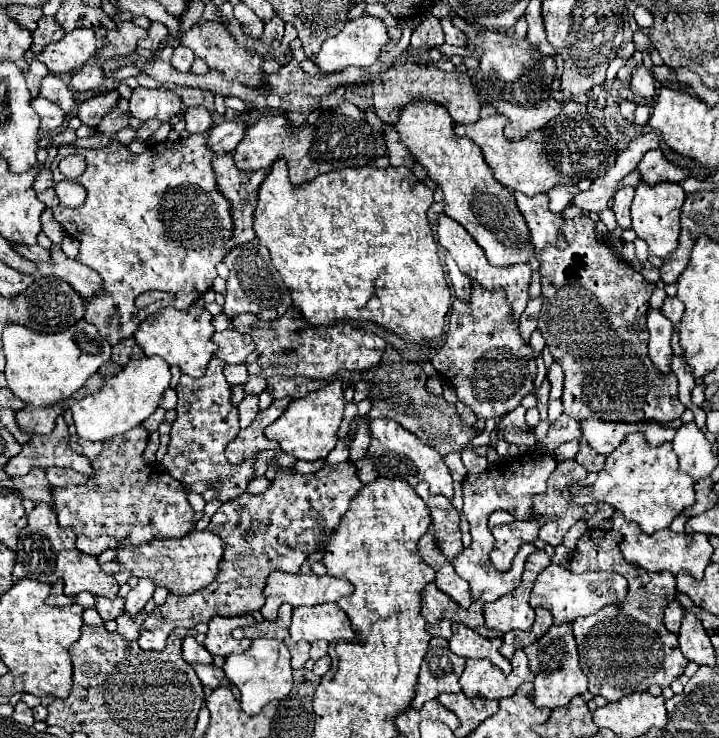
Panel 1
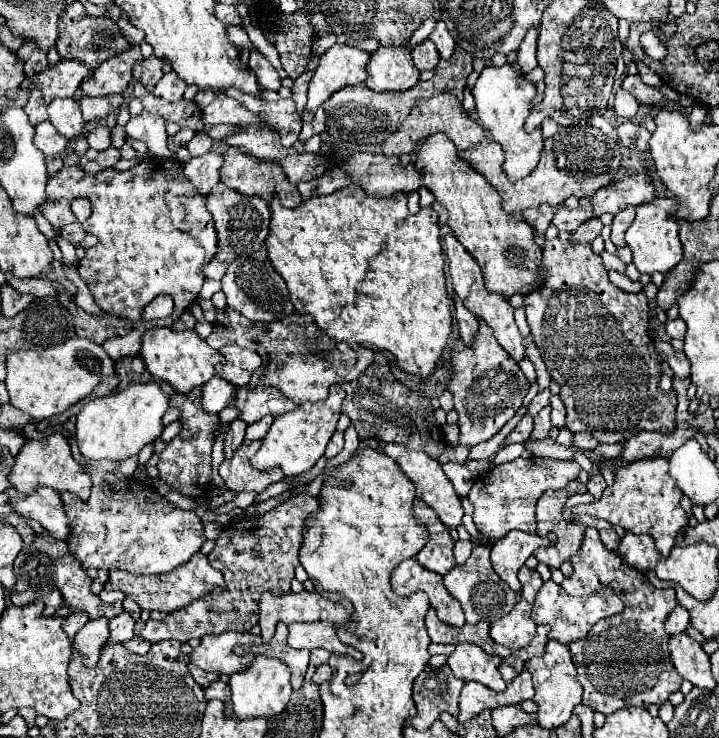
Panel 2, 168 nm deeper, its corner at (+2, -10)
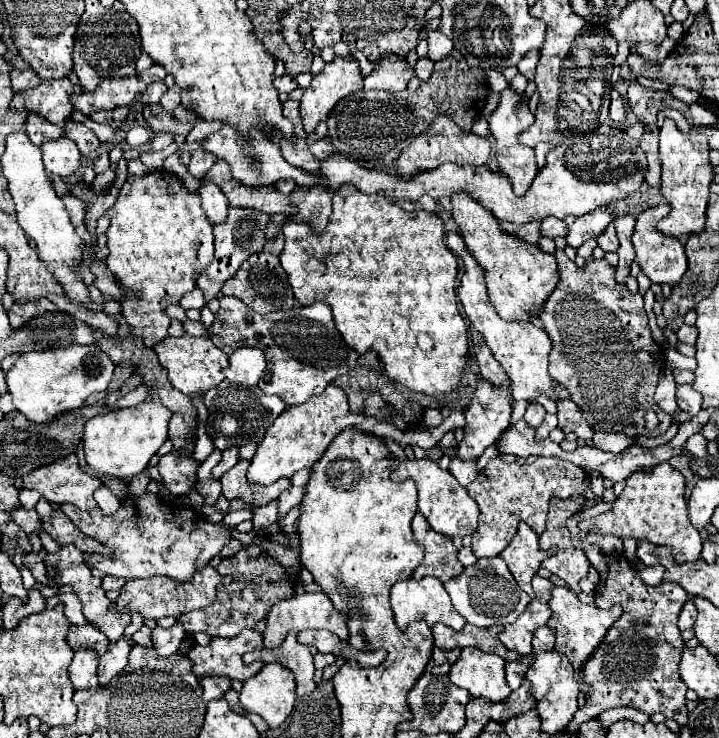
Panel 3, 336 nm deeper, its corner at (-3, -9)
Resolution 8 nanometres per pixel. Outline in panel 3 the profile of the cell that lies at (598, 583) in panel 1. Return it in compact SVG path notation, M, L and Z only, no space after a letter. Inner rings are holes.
M555 587L551 591L551 601L549 607L553 611L553 629L555 629L555 651L565 655L573 669L575 669L575 681L583 683L583 673L581 673L581 665L583 661L587 661L587 657L591 657L591 653L595 653L595 649L599 647L599 641L603 641L603 637L607 635L607 629L611 629L611 625L621 617L623 609L619 605L611 607L611 609L599 609L599 607L589 607L583 605L579 601L579 597L567 589L567 587Z

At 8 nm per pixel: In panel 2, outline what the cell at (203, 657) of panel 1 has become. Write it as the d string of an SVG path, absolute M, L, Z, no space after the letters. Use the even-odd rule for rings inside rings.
M190 662L188 666L190 666L190 674L194 676L194 680L196 680L200 686L208 686L210 682L214 682L214 680L220 678L218 672L204 672L204 670L200 670L198 666L194 666L192 662Z

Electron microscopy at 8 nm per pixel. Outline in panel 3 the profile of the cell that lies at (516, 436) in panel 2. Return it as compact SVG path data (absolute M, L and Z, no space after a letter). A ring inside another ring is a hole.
M531 403L531 405L527 407L523 419L525 419L531 427L537 427L537 425L543 421L543 417L545 417L545 409L543 409L539 403Z

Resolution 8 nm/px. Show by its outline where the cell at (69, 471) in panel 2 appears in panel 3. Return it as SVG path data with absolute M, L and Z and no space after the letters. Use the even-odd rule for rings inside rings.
M75 455L35 469L23 477L23 487L39 491L47 501L57 505L73 503L81 511L97 507L93 493L101 485L103 483L97 477L91 477L79 469Z

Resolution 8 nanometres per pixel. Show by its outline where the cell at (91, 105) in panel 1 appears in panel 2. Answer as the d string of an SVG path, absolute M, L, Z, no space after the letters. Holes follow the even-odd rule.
M98 124L92 132L86 134L86 142L96 150L106 150L110 146L110 126Z

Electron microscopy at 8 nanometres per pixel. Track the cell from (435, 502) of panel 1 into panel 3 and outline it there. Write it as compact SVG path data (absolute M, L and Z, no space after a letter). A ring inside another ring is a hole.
M421 513L413 517L411 527L413 527L415 541L425 549L425 559L419 565L419 569L415 569L413 573L415 579L433 575L445 583L463 571L463 565L457 559L457 549L453 541L441 533L435 533L427 525L427 519Z

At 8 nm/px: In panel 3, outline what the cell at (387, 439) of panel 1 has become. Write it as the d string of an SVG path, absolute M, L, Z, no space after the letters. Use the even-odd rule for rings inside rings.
M423 459L405 461L405 467L419 491L419 511L425 515L431 529L435 529L437 533L443 533L447 537L465 537L465 535L473 535L477 531L479 507L469 497L467 489L461 487L459 481L455 481L455 477L451 477L449 471L443 471L431 459L429 461L423 461Z

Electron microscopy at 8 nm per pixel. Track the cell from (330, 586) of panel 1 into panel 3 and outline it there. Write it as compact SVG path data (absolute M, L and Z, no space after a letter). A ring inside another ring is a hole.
M299 593L291 599L279 601L277 605L273 605L269 609L267 629L263 633L263 643L267 649L275 649L283 643L283 639L289 631L303 631L303 629L327 629L327 631L335 633L341 641L349 639L345 617L333 609L333 605L325 593Z

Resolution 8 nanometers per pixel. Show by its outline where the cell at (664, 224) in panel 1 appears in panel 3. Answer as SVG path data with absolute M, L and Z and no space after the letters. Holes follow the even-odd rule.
M659 205L659 207L651 207L647 211L643 211L637 217L637 225L635 225L635 233L633 233L633 245L637 251L635 263L641 267L641 271L659 285L677 285L683 277L683 273L687 271L687 257L685 257L685 247L671 237L665 237L663 233L659 233L655 229L655 225L669 215L669 205Z

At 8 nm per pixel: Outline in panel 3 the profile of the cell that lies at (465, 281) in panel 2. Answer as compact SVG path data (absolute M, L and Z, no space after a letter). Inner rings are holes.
M447 233L447 245L465 263L465 273L463 273L461 287L459 287L459 299L463 303L463 311L465 311L467 319L471 321L471 325L483 335L483 339L489 345L491 353L495 355L495 359L499 361L503 371L507 373L507 377L511 381L511 395L513 395L513 399L515 401L535 403L539 395L547 395L551 401L559 401L557 393L553 393L555 391L555 383L553 383L553 379L547 373L549 353L551 353L551 339L549 339L549 335L543 329L535 327L533 323L525 325L525 323L515 323L515 321L503 321L495 313L495 307L491 305L491 301L487 297L485 273L483 273L483 269L479 269L479 263L467 251L461 235L459 233Z

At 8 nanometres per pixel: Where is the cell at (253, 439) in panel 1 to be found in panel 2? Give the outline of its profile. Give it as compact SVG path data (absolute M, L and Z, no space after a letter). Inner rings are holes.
M244 442L232 458L224 460L220 464L220 476L226 482L226 486L234 492L242 492L242 490L254 490L254 492L262 492L266 486L270 486L272 482L282 480L284 472L280 468L274 470L254 470L248 462L248 446L250 442Z

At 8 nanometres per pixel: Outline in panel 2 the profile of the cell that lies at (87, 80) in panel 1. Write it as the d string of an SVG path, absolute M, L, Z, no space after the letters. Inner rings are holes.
M108 94L108 96L82 96L80 100L82 116L84 120L96 120L96 118L108 118L118 112L124 98L122 94Z

